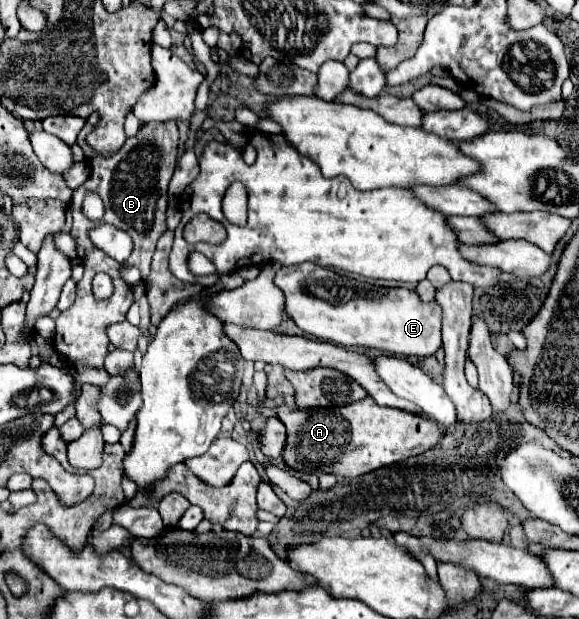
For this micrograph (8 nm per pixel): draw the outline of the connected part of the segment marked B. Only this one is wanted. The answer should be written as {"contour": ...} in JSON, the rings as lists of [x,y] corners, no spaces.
{"contour":[[[90,115],[76,141],[92,167],[92,179],[88,179],[82,185],[82,191],[96,189],[102,195],[106,205],[106,215],[102,223],[110,223],[118,229],[124,229],[134,241],[134,249],[130,255],[132,261],[144,261],[144,265],[150,265],[156,241],[166,231],[166,207],[168,207],[166,189],[178,157],[176,121],[144,123],[138,129],[138,133],[134,137],[128,137],[126,143],[120,147],[120,151],[112,155],[98,155],[92,147],[88,147],[86,135],[96,127],[96,123],[98,115]]]}

